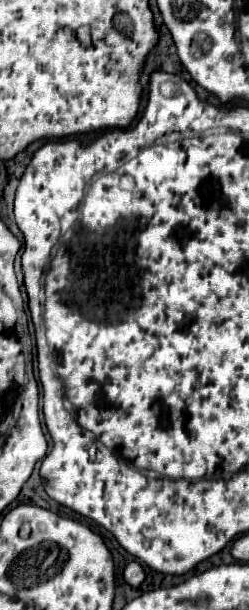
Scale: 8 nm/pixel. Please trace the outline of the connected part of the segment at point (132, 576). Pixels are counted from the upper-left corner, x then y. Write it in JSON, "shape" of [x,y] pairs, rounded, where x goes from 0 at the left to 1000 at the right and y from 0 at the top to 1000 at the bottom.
{"shape":[[[534,920],[534,923],[518,923],[518,926],[502,930],[502,939],[494,939],[494,946],[502,946],[502,952],[510,952],[518,959],[534,959],[534,962],[558,962],[558,959],[582,952],[582,936],[574,936],[566,923]]]}

